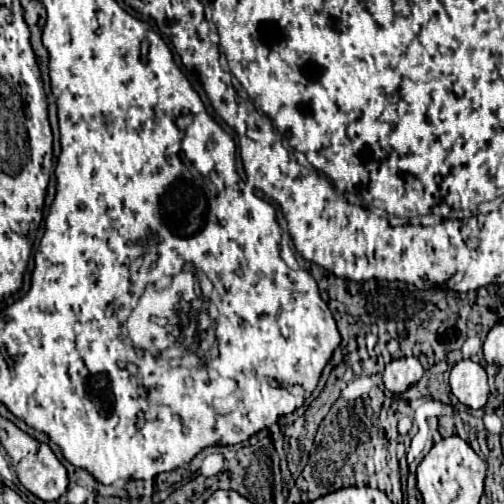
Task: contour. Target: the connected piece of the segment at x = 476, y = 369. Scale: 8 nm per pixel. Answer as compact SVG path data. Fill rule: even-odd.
M461 360L453 366L449 376L449 386L451 392L459 398L459 402L473 410L483 408L487 402L489 396L487 372L471 360Z

